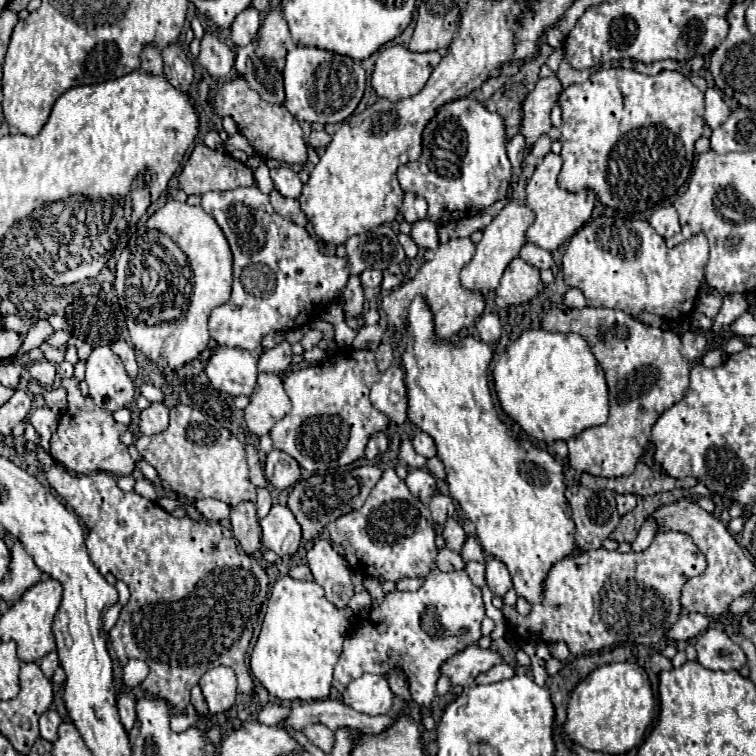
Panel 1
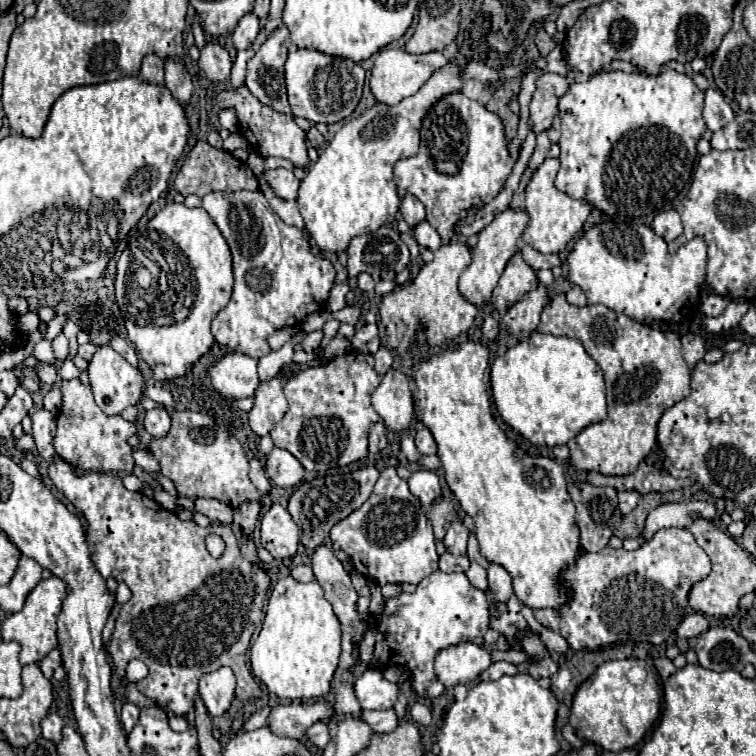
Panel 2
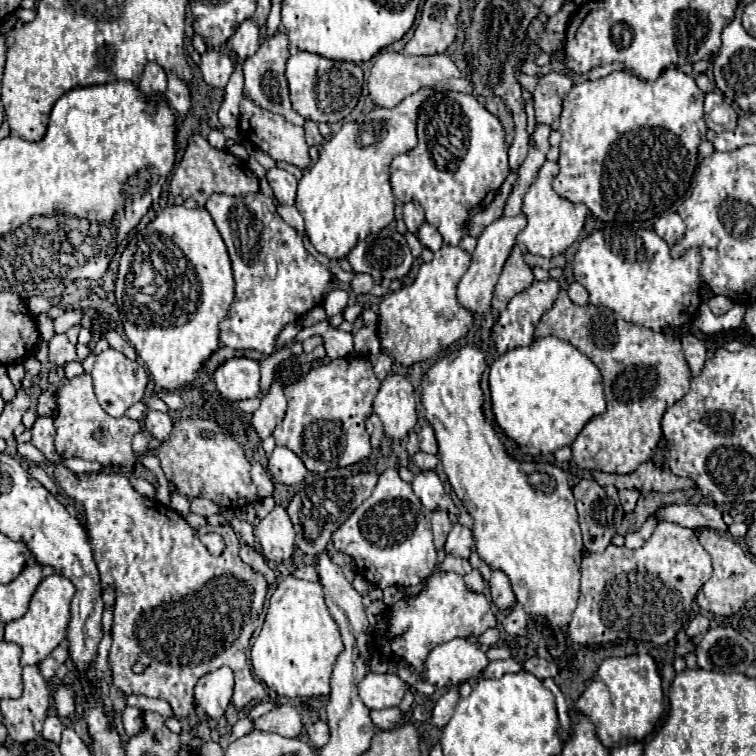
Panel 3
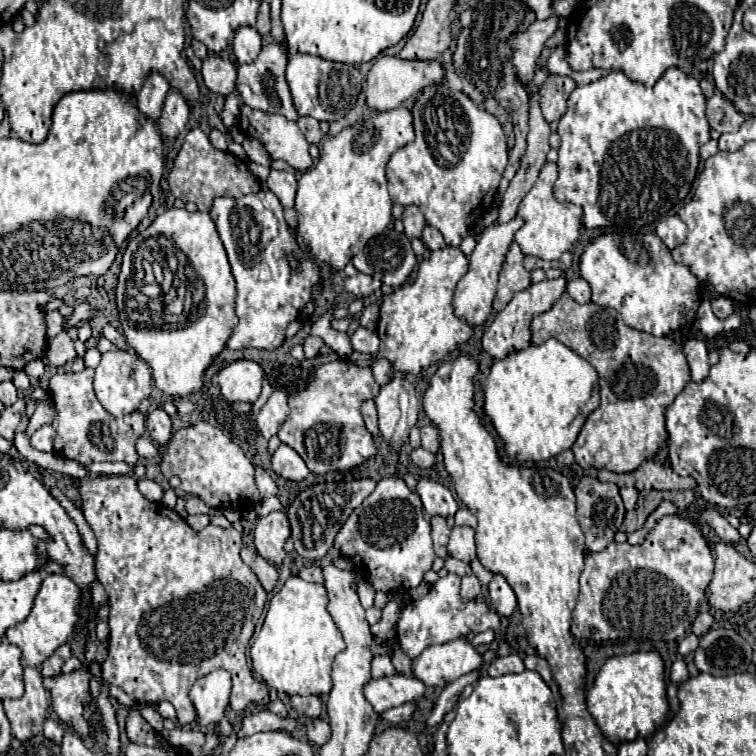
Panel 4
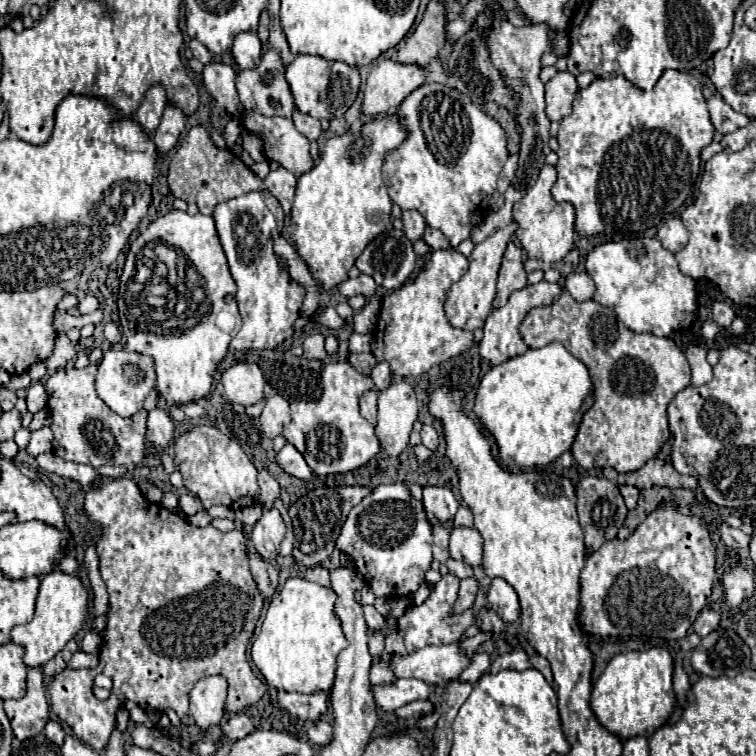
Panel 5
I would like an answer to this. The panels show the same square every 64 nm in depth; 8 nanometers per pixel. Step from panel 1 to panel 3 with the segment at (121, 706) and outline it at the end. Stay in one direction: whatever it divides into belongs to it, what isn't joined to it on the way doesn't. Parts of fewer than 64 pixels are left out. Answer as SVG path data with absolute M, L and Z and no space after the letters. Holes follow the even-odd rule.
M126 708L124 710L124 730L128 736L134 736L136 732L140 732L140 728L144 728L144 718L142 718L142 710L140 708Z

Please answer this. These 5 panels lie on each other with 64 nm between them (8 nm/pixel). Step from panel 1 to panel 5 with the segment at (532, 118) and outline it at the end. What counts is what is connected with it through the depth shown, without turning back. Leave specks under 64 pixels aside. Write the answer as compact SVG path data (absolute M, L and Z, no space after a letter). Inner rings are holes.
M558 72L546 82L546 114L550 120L562 120L572 112L572 102L576 98L578 84L574 74Z

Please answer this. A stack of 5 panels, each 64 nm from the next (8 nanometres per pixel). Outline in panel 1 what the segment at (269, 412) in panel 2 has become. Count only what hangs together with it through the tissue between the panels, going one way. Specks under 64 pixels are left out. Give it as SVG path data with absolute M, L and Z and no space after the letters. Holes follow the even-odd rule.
M260 374L256 388L250 396L250 404L244 410L246 424L256 436L264 436L276 424L276 420L288 414L288 396L282 388L282 380L276 374Z

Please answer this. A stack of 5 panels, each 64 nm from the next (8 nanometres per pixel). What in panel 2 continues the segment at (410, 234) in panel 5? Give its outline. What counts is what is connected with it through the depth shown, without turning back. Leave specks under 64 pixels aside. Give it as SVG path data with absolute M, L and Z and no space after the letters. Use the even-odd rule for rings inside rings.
M406 196L406 198L402 200L400 212L402 212L402 216L404 216L404 220L408 222L410 228L414 228L416 224L420 224L420 222L424 220L424 216L426 216L424 204L422 204L420 200L416 200L414 196Z

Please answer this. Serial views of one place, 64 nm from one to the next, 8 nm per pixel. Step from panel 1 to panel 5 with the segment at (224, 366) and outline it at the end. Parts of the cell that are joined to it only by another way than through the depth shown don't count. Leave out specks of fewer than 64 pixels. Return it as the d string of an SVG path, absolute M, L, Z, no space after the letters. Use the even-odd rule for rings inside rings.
M240 362L232 368L228 368L222 374L222 384L224 384L226 398L234 404L250 406L250 404L264 400L266 378L264 378L262 370L258 368L258 364Z

